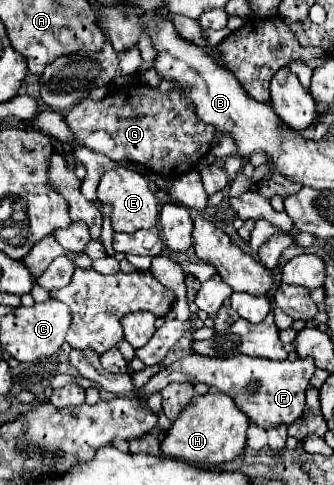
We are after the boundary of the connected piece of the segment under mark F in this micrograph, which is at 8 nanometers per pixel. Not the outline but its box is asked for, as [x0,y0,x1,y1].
[142,354,316,430]

